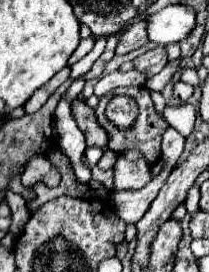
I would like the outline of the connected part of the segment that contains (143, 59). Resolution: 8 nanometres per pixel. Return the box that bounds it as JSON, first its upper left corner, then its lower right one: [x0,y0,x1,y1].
[134,46,168,78]

